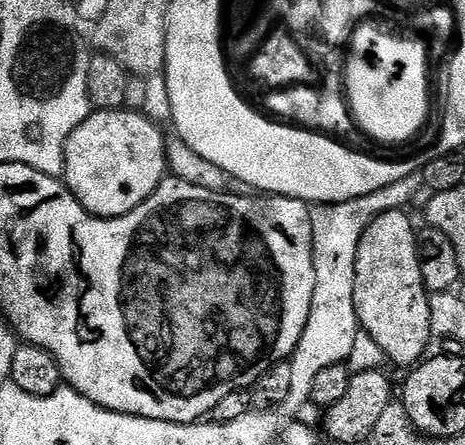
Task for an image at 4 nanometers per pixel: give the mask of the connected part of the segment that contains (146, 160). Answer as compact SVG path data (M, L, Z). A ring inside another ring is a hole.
M123 107L93 111L68 135L65 144L63 179L83 208L94 216L111 218L134 211L166 178L166 136L160 133L161 125L143 111L124 111Z

